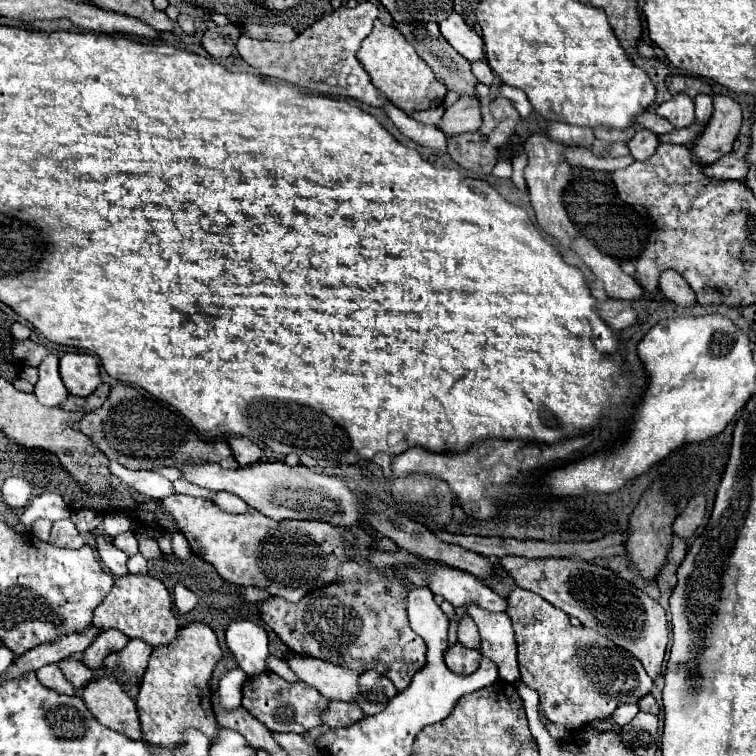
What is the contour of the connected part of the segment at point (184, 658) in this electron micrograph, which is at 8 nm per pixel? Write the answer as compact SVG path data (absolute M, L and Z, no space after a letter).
M187 624L179 628L177 638L167 648L155 648L151 652L141 692L137 698L137 712L143 728L143 740L155 746L175 748L181 740L183 728L199 728L211 740L217 732L217 722L211 710L209 678L213 666L221 658L221 648L213 630L207 624Z

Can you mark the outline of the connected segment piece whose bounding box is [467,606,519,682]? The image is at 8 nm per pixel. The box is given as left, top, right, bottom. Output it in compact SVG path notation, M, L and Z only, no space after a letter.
M467 608L467 614L475 620L481 634L479 652L491 658L499 668L499 678L505 682L517 682L517 644L514 629L506 612L487 612L481 608Z

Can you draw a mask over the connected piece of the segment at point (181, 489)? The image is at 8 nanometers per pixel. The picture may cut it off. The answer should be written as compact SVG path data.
M181 478L181 480L175 480L175 490L177 490L179 494L191 494L191 496L199 496L199 498L205 498L205 500L213 500L213 496L215 496L211 490L197 488L195 484L187 482L185 478Z

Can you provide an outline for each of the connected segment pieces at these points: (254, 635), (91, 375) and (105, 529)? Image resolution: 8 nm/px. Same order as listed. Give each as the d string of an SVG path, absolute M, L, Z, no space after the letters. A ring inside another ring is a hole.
M239 620L229 624L225 640L238 666L248 677L269 674L267 666L267 632L249 620Z
M63 354L59 360L59 374L73 396L89 396L101 384L99 364L93 354Z
M107 514L99 526L99 532L107 538L115 538L121 532L129 532L131 530L131 520L123 514Z

